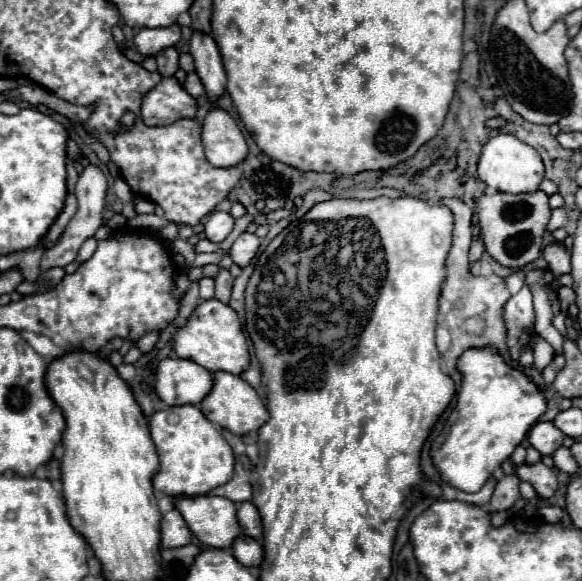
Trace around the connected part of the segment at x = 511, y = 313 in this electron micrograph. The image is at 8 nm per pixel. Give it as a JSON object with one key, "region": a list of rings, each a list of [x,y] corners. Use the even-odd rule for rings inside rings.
{"region":[[[524,286],[518,294],[514,294],[506,308],[504,308],[504,318],[506,318],[506,328],[508,328],[508,346],[512,358],[520,356],[520,344],[518,344],[518,334],[522,328],[534,328],[534,308],[532,308],[532,294]]]}

